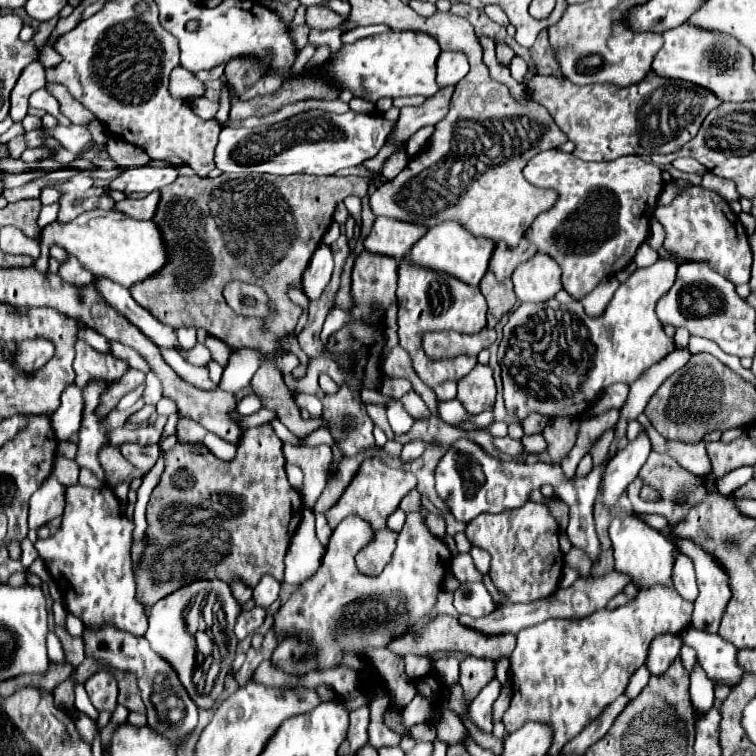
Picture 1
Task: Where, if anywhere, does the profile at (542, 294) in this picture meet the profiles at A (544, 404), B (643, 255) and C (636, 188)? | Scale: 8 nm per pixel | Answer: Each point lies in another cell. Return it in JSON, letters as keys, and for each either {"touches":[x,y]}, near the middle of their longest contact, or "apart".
{"A":{"touches":[536,302]},"B":"apart","C":{"touches":[557,263]}}

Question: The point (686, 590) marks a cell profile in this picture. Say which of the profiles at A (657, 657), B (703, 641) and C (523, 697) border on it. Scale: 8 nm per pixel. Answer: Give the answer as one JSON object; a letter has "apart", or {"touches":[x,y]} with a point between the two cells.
{"A":"apart","B":"apart","C":{"touches":[680,595]}}

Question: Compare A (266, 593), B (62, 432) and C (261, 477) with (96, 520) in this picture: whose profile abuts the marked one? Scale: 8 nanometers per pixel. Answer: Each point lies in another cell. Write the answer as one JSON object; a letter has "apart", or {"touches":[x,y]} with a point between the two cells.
{"A":"apart","B":"apart","C":{"touches":[136,589]}}

